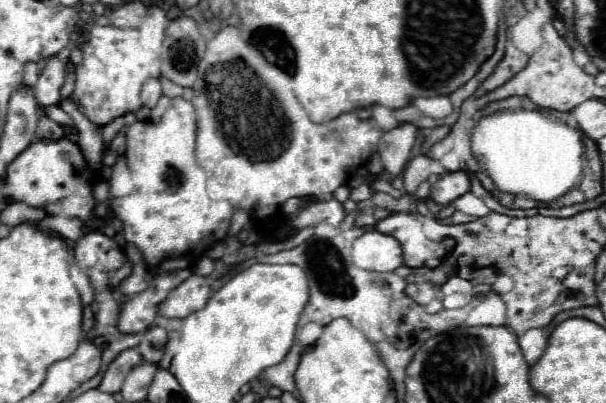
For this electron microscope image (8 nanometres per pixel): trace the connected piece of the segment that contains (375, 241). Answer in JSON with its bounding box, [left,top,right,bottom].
[351,231,403,271]

